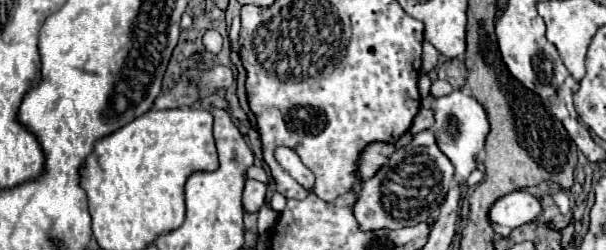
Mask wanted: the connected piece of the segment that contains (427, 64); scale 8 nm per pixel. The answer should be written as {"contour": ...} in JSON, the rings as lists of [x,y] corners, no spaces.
{"contour":[[[425,41],[423,43],[423,67],[421,67],[421,71],[423,73],[431,73],[435,69],[435,65],[437,65],[437,59],[439,59],[437,49],[431,43]]]}

